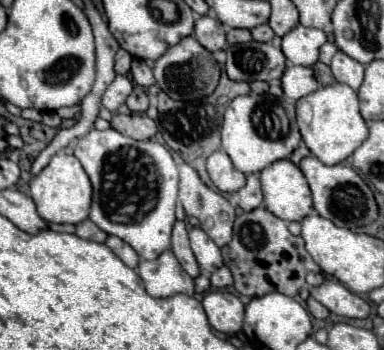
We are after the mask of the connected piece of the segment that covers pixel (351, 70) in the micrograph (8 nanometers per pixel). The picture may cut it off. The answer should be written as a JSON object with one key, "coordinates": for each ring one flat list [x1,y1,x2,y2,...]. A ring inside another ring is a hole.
{"coordinates":[[336,52,336,56,332,58,330,64,334,78,342,84,348,84,352,90,358,92,358,86,362,86,362,74,364,74,364,66,352,58,348,58,344,52]]}

